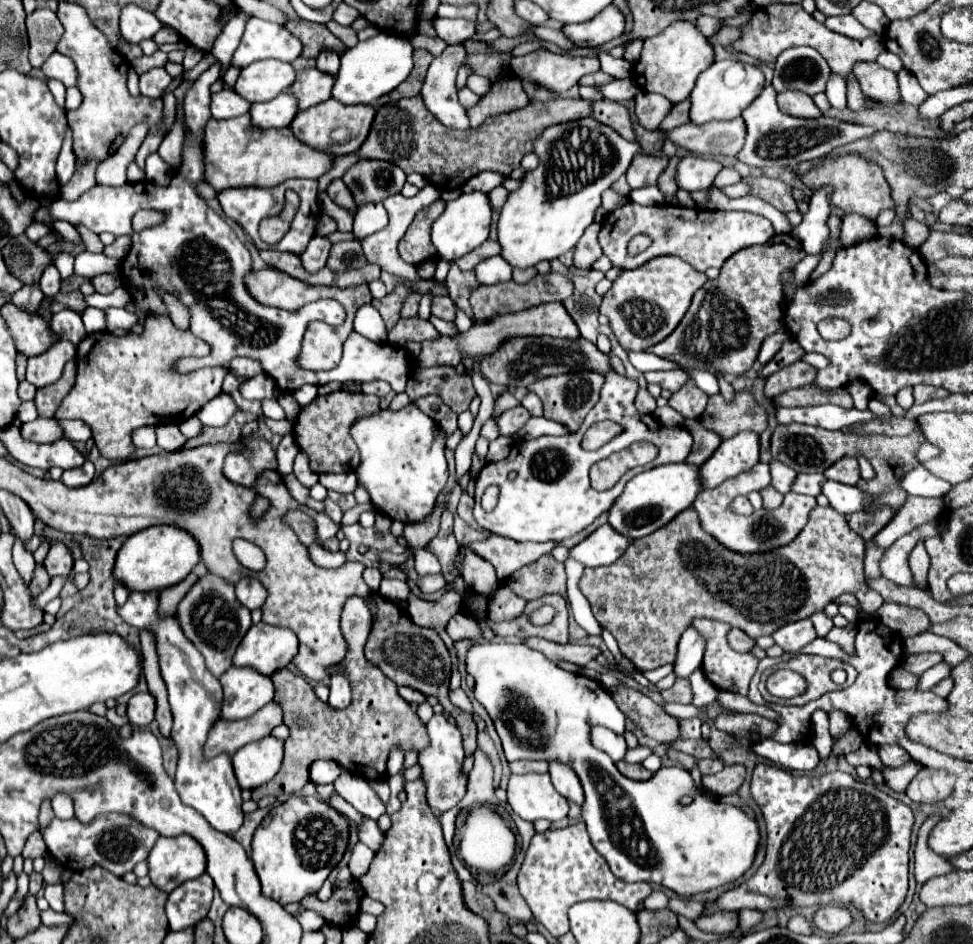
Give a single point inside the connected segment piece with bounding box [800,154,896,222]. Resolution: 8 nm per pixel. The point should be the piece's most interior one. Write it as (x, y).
(860, 188)

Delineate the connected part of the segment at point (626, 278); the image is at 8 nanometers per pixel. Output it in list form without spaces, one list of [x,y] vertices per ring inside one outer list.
[[[656,258],[636,270],[624,270],[604,294],[600,312],[608,316],[610,328],[624,350],[642,352],[652,344],[658,344],[678,326],[682,312],[688,310],[692,296],[706,280],[704,272],[694,270],[680,258]]]

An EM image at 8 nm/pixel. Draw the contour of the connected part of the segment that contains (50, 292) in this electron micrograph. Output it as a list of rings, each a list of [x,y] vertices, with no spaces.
[[[48,266],[44,272],[42,272],[42,278],[40,278],[40,288],[46,296],[56,296],[58,292],[58,284],[62,284],[60,276],[58,276],[58,270],[56,266]]]

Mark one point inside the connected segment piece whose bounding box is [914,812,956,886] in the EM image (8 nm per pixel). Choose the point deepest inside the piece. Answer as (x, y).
(928, 864)

